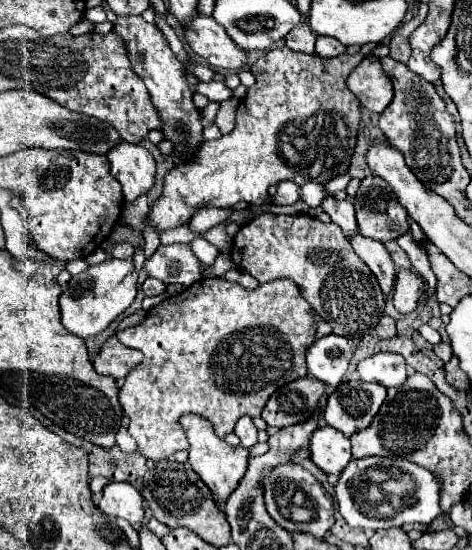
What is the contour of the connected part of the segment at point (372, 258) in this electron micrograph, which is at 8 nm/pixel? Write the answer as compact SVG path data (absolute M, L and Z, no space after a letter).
M355 233L351 239L351 247L355 253L369 265L373 275L377 277L383 293L387 295L394 288L395 283L395 265L391 259L391 253L387 247L375 239L367 239L361 233Z

